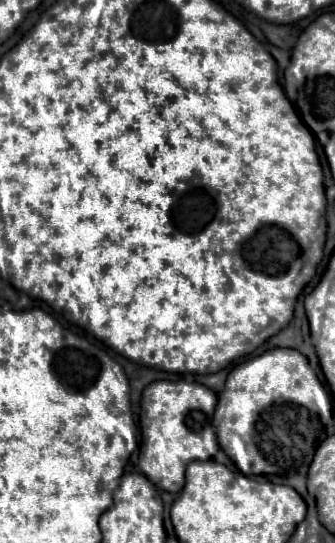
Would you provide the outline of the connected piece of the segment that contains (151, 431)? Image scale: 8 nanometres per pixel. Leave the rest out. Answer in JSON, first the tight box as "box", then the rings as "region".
{"box":[140,381,218,493],"region":[[[154,381],[142,393],[140,469],[162,491],[180,493],[190,461],[208,461],[218,451],[212,417],[216,393],[196,381]]]}

